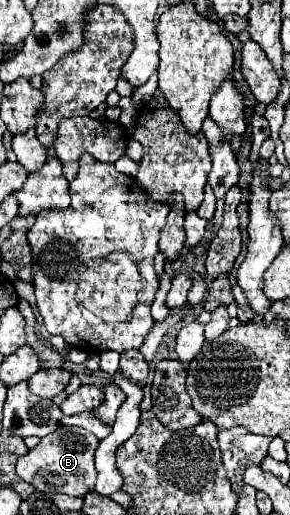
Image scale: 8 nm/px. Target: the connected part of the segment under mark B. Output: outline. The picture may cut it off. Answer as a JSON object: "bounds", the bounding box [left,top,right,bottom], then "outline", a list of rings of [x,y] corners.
{"bounds":[16,427,98,497],"outline":[[[80,427],[60,429],[42,437],[42,441],[22,455],[16,461],[16,473],[34,485],[42,493],[66,493],[72,497],[84,497],[94,491],[96,485],[96,469],[94,469],[94,451],[98,447],[98,439]]]}

